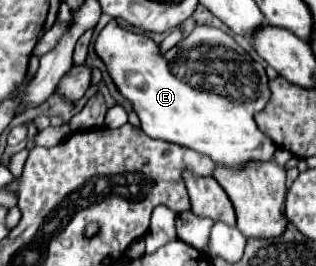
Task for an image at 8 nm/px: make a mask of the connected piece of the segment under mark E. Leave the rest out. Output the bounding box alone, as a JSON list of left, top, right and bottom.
[94,20,276,168]

